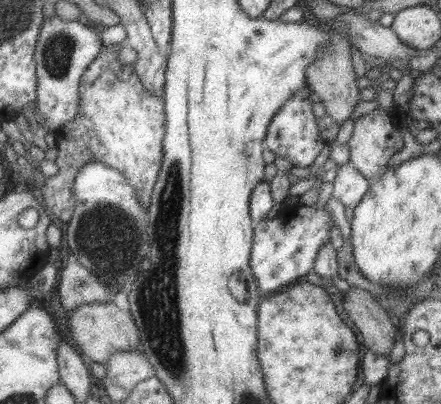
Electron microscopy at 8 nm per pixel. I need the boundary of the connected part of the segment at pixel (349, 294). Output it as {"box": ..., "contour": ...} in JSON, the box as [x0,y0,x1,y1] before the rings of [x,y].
{"box":[342,287,397,356],"contour":[[[349,287],[342,295],[342,308],[361,336],[361,344],[371,352],[386,356],[397,339],[397,329],[387,311],[374,299],[371,292]]]}

